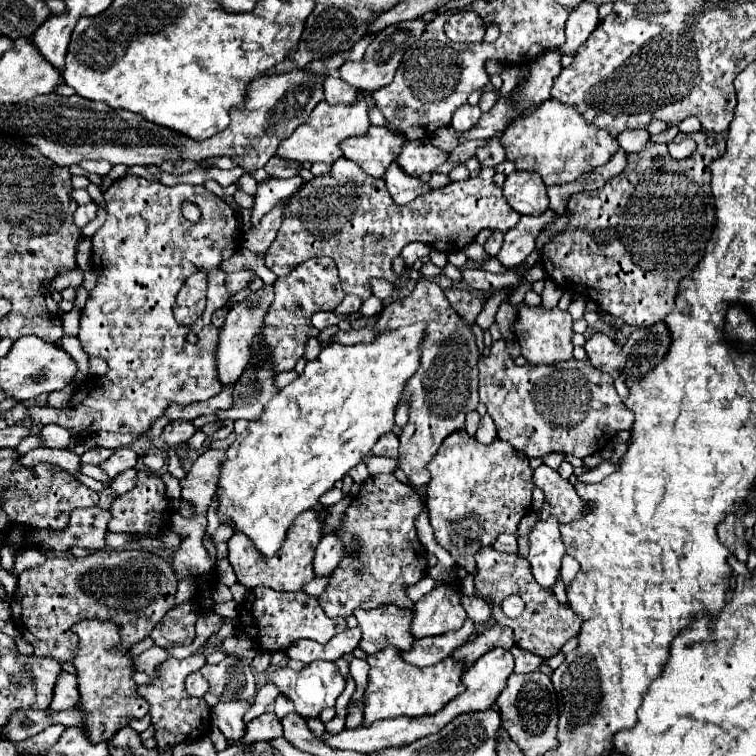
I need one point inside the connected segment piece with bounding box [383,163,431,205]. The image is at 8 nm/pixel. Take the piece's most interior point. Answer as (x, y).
(401, 187)

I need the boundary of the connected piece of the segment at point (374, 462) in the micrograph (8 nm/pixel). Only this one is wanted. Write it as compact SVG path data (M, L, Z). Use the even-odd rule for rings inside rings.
M371 455L369 461L367 461L367 467L369 467L371 475L377 475L377 473L395 473L399 469L399 463L397 463L397 459Z

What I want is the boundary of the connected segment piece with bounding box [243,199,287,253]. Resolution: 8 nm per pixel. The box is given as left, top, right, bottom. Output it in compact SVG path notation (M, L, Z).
M287 199L279 201L261 221L257 227L251 227L245 237L243 237L243 247L253 251L253 253L265 253L269 249L269 245L273 243L275 235L277 235L277 229L281 227L281 221L283 221L283 215L285 215L285 207L287 205Z

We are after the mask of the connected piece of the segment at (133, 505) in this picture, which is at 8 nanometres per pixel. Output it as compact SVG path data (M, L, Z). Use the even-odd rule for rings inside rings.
M139 471L137 485L135 489L127 491L119 499L113 501L111 505L111 521L109 521L109 531L113 533L161 533L161 529L169 523L169 503L163 497L165 485L157 473L151 471Z

